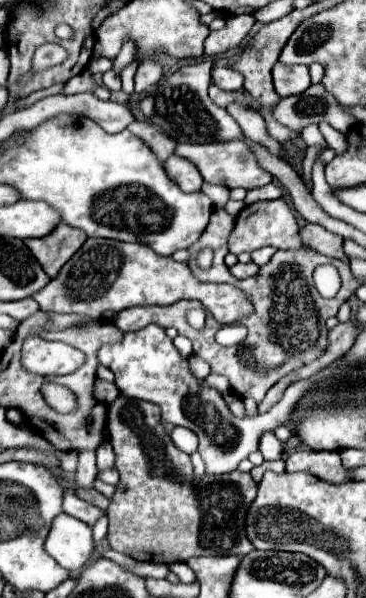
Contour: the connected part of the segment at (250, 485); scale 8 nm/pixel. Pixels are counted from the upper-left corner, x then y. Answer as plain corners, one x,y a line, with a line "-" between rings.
119,395
107,407
107,429
111,445
115,451
115,469
121,479
117,491
109,505
109,545
115,551
121,551
139,561
151,563
175,563
187,561
197,555
247,555
253,545
245,535
245,515
251,501
257,495
257,483
249,473
233,471
221,475
219,479
195,479
193,465
187,453
175,447
167,429
161,425
161,409
153,403
127,399

